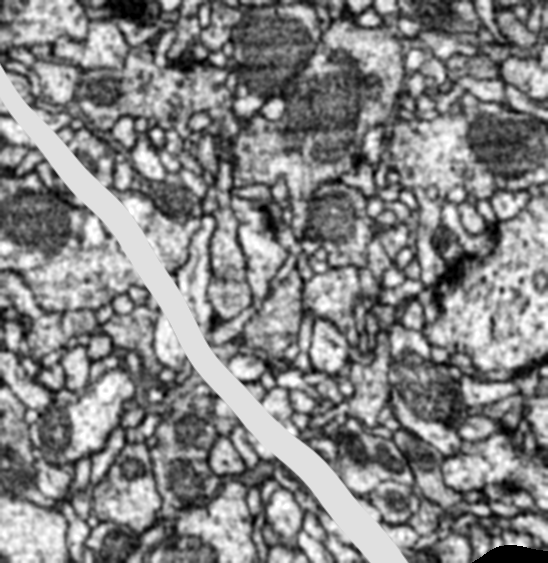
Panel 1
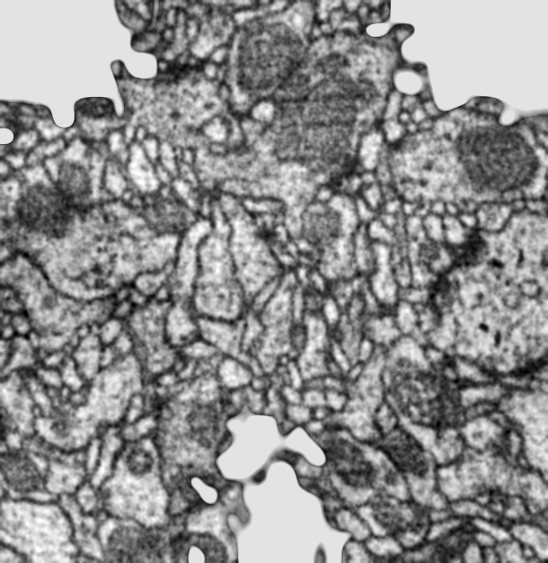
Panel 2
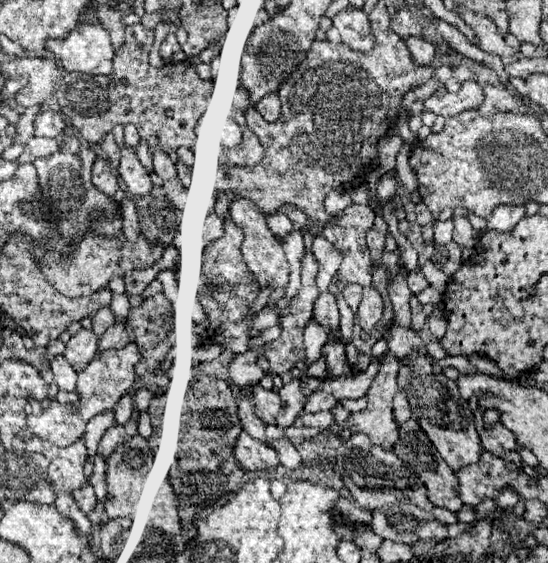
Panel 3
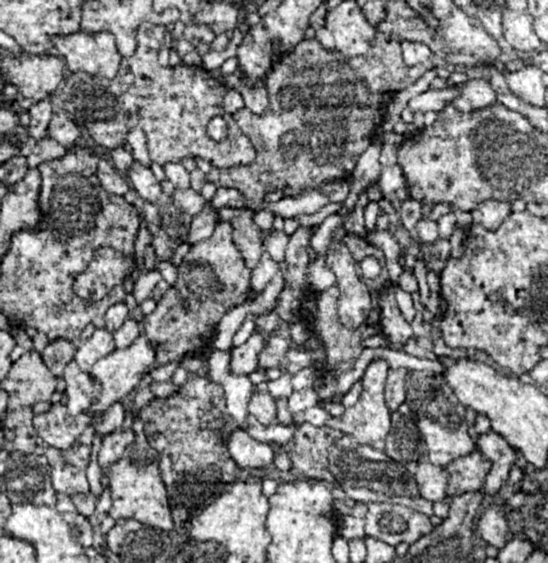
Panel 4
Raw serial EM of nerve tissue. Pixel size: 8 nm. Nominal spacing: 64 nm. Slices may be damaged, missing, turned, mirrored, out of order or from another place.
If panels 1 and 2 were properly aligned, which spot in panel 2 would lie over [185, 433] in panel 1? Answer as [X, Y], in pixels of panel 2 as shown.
[192, 427]

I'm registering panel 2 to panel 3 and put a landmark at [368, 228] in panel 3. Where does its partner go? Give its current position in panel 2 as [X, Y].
[351, 224]

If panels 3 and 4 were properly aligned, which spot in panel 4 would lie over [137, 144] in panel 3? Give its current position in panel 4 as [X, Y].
[146, 146]

